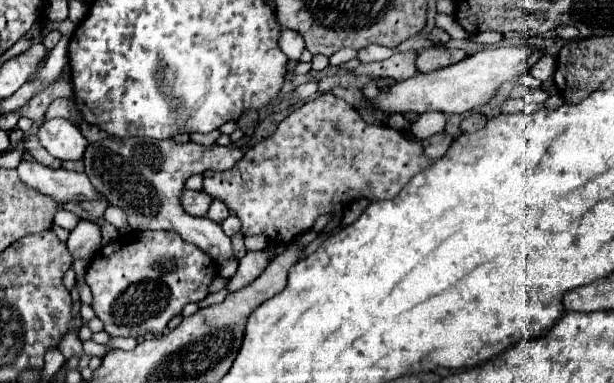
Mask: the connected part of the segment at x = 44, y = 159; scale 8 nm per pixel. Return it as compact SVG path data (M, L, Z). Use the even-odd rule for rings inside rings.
M34 135L24 137L22 143L24 143L24 149L26 149L38 163L42 163L42 165L46 165L46 167L50 167L50 169L58 169L58 167L62 167L62 161L54 159L54 157L40 145L40 141L38 141Z

